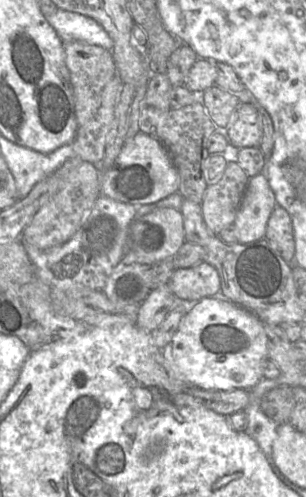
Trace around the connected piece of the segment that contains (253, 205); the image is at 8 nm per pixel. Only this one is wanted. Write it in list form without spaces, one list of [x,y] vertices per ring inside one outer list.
[[[266,175],[251,177],[234,220],[238,243],[248,244],[265,238],[269,217],[276,206]]]

